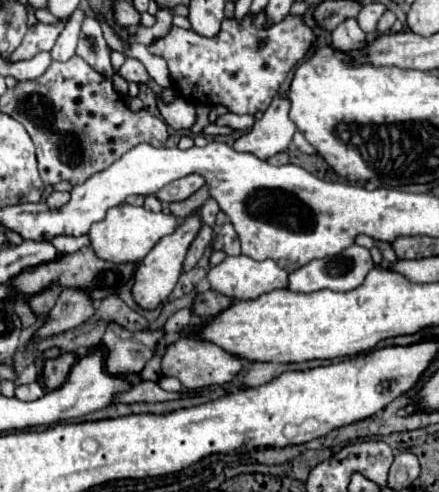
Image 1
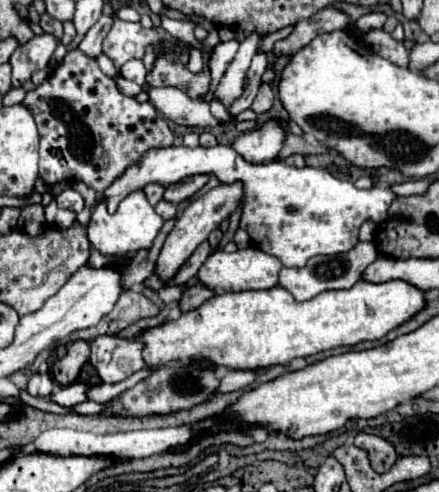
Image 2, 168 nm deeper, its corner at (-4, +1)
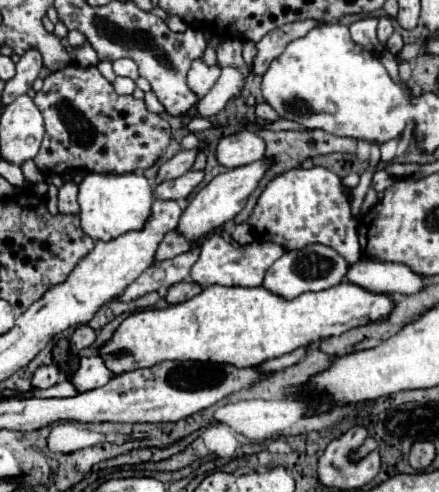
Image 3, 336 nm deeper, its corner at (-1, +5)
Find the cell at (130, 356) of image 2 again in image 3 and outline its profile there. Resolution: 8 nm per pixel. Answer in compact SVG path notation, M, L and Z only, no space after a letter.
M99 356L81 358L79 368L69 376L69 382L77 388L77 392L87 392L99 386L105 386L113 378L113 372L105 368L103 360Z

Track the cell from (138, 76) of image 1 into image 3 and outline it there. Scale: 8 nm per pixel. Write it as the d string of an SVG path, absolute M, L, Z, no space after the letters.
M129 58L115 60L115 62L113 62L113 72L115 72L117 76L127 76L127 78L131 78L131 80L137 80L137 78L139 78L135 62L129 60Z

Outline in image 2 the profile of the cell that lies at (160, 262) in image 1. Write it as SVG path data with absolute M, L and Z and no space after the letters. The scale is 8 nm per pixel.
M220 184L220 186L212 188L210 192L206 192L204 196L192 200L190 206L180 214L180 218L178 218L176 226L172 228L172 232L166 236L166 242L164 242L164 246L162 246L162 250L160 250L158 260L156 260L156 272L154 272L154 274L156 274L164 284L168 284L168 282L178 274L180 266L190 258L190 254L200 246L200 242L208 240L208 234L210 234L224 218L228 218L228 216L236 210L240 198L242 198L242 184Z

